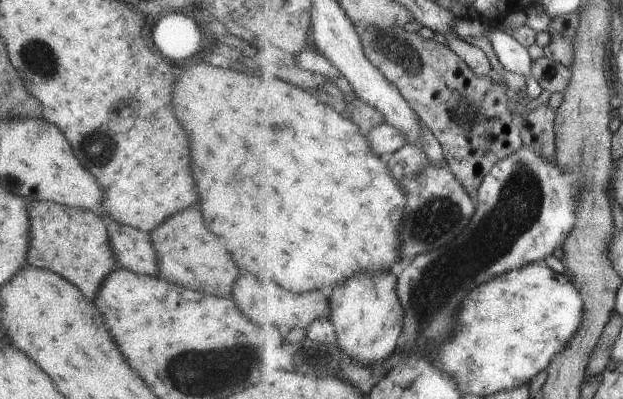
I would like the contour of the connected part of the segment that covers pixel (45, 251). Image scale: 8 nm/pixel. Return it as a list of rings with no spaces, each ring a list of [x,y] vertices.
[[[31,201],[29,225],[31,225],[31,243],[27,251],[27,264],[55,271],[75,287],[79,287],[87,297],[95,297],[101,283],[105,283],[111,271],[119,267],[111,251],[104,216],[51,201]]]

